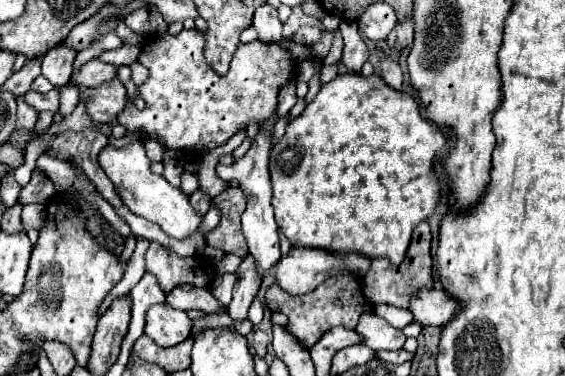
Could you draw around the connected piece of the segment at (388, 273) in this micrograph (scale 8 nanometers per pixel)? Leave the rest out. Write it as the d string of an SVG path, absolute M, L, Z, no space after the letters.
M423 221L423 223L419 223L413 229L413 239L411 239L411 245L409 245L407 255L401 261L401 265L395 267L387 259L373 259L371 261L371 267L369 267L369 271L365 273L365 279L363 279L365 281L365 285L363 285L365 297L373 305L387 303L387 305L395 305L395 307L407 309L409 297L413 297L423 287L427 287L427 289L433 287L433 271L431 271L429 247L431 247L431 229L429 229L429 223Z

